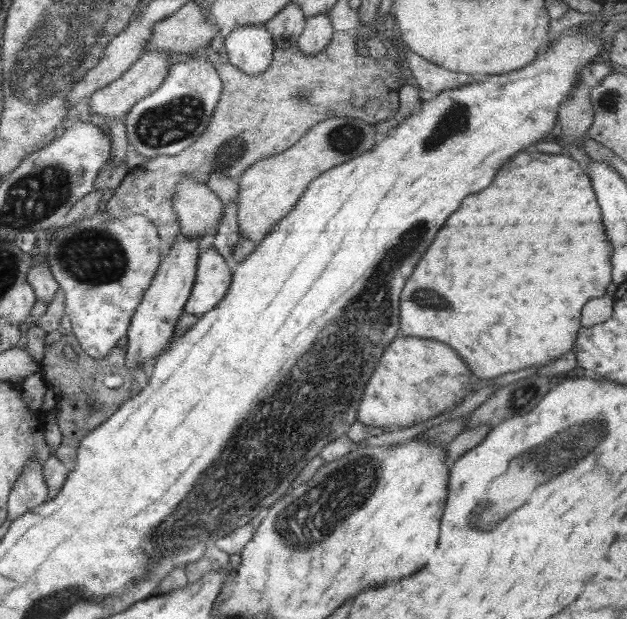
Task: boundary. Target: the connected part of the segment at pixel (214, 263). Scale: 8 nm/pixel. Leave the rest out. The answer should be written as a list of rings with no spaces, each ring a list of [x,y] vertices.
[[[213,247],[205,250],[198,256],[195,282],[184,312],[201,318],[219,305],[231,281],[232,272],[223,256]]]

